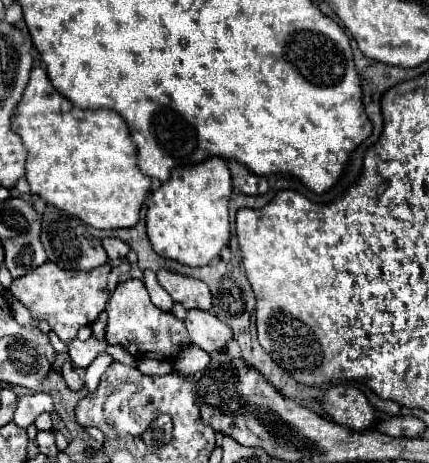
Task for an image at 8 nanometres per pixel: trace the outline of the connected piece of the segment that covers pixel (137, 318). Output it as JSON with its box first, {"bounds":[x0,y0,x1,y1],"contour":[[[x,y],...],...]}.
{"bounds":[106,280,192,362],"contour":[[[126,280],[120,282],[114,290],[112,298],[106,306],[108,312],[108,326],[106,326],[106,342],[114,346],[122,346],[128,350],[134,358],[142,358],[142,354],[160,354],[156,358],[168,358],[168,362],[174,362],[182,348],[192,346],[192,340],[186,332],[186,326],[182,320],[178,320],[172,312],[164,312],[156,308],[150,302],[150,296],[146,292],[144,282],[140,280]]]}

